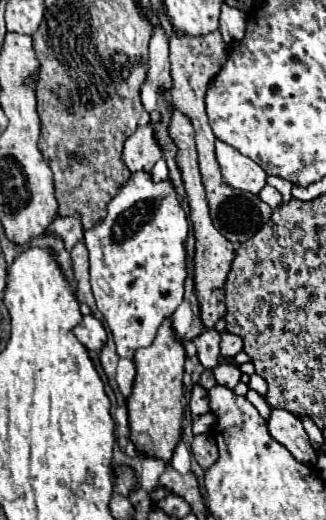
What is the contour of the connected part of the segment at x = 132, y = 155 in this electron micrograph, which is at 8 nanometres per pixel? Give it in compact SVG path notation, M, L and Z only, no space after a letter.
M152 124L138 128L126 142L122 160L132 172L148 172L162 158L162 152L154 140Z

